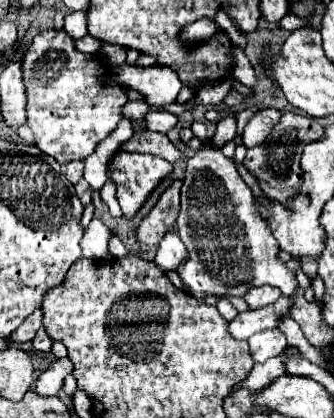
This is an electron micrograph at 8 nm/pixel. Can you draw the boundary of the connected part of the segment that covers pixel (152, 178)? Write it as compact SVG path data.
M121 151L113 156L106 177L116 185L116 199L124 211L126 219L134 219L134 215L140 211L140 207L146 203L146 199L150 197L150 193L162 183L162 179L166 179L172 173L172 163L168 163L163 158L157 156L145 156L140 161L142 155Z

